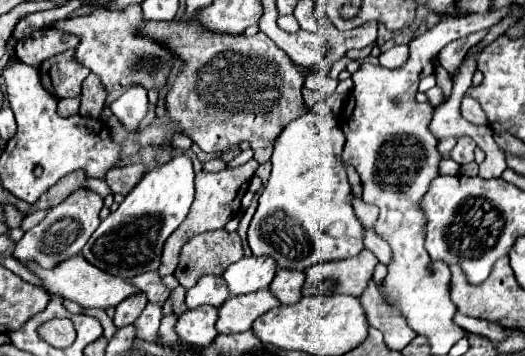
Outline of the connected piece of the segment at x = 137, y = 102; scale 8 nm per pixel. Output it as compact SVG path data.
M142 86L128 88L114 104L110 104L110 110L120 120L126 132L138 132L138 124L148 112L148 96Z

